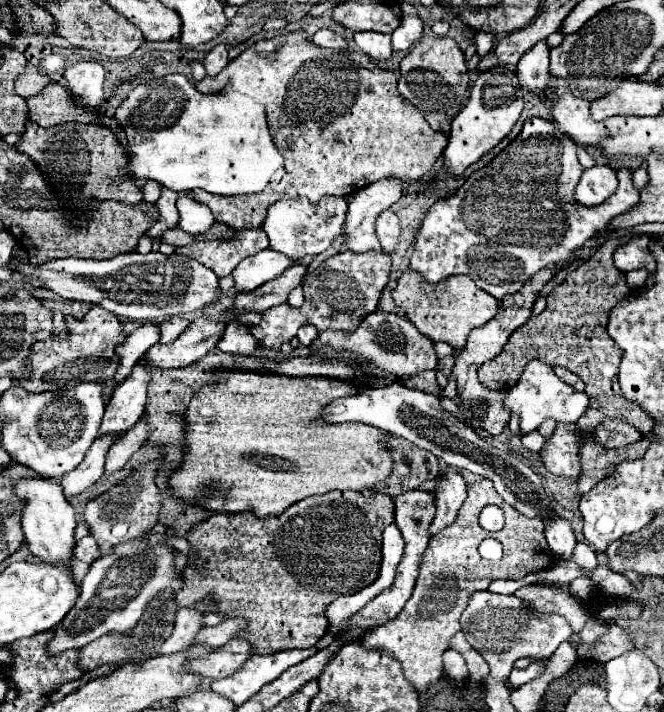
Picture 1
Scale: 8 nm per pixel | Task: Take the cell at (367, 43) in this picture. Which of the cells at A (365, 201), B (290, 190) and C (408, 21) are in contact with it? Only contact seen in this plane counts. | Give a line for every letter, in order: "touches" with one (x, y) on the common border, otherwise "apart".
A: apart
B: touches (364, 53)
C: touches (391, 42)

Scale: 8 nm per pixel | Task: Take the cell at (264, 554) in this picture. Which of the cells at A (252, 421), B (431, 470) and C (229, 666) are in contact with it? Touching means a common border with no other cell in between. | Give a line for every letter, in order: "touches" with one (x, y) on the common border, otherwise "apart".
A: touches (293, 504)
B: touches (383, 493)
C: touches (248, 642)

